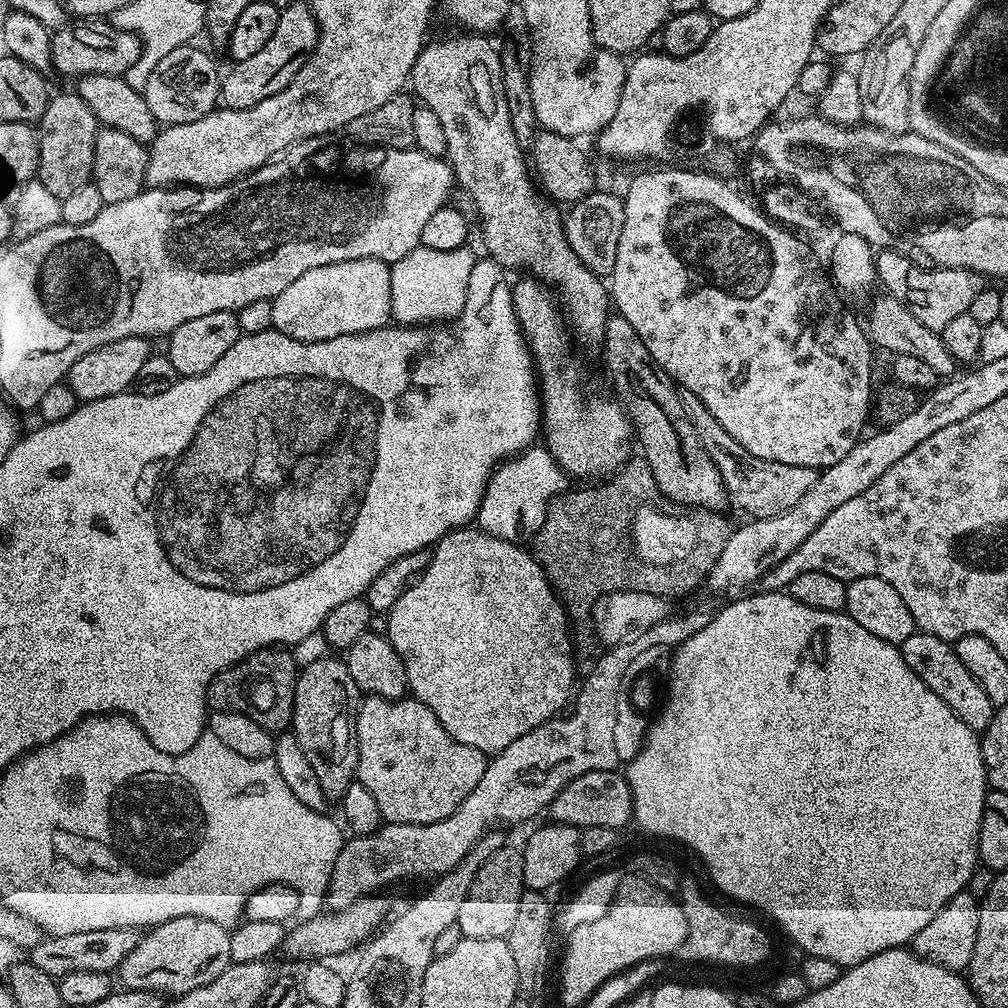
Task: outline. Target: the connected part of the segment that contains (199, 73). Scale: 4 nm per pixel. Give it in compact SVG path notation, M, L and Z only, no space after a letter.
M195 43L178 46L178 50L170 50L170 54L166 54L166 58L154 66L143 95L157 125L198 122L198 118L215 112L221 103L221 69L216 69L210 53L196 47Z

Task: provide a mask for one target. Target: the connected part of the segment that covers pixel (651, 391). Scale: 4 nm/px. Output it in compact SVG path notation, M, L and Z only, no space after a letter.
M617 312L609 315L604 324L600 350L617 392L615 395L633 424L639 449L642 448L641 455L650 466L658 488L676 504L724 512L730 501L722 474L701 446L701 440L682 406L679 387L655 362L634 326Z

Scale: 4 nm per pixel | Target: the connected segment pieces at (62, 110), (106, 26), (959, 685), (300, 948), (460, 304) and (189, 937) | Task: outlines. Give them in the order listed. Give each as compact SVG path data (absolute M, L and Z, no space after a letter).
M75 91L53 95L46 114L38 121L40 134L40 170L38 179L46 188L63 198L74 194L78 186L89 183L94 166L94 142L98 121L94 111Z
M76 18L71 22L55 29L52 38L52 62L57 73L60 71L72 78L92 74L119 76L127 74L130 66L138 62L142 45L134 33L109 24L104 18Z
M917 630L898 647L902 658L906 658L906 666L910 666L910 670L914 670L914 674L918 674L918 678L922 678L922 682L926 682L926 686L930 686L930 690L934 690L934 694L938 694L938 698L942 698L942 702L946 702L946 706L950 706L950 710L954 710L954 714L958 714L958 718L962 718L962 722L966 722L972 732L983 734L987 730L997 705L986 698L982 686L978 686L966 666L962 666L955 647L949 641Z
M364 896L348 907L320 913L312 919L297 923L294 926L297 927L285 935L283 953L294 960L318 962L330 960L330 957L344 954L356 946L361 947L385 923L389 915L390 904L383 896Z
M423 246L410 250L406 258L398 258L390 266L390 306L392 320L400 326L436 326L441 322L451 322L464 309L466 294L470 286L470 274L474 270L478 256L465 246L458 250L430 250Z
M183 916L157 924L141 935L138 946L121 962L118 980L120 976L125 989L150 990L175 998L214 982L231 963L230 931L225 925L210 918Z

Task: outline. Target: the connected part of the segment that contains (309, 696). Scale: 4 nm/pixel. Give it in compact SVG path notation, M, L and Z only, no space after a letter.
M329 654L299 669L294 690L291 731L298 738L329 802L338 802L356 780L356 710L362 699L360 688L350 678L343 659Z

